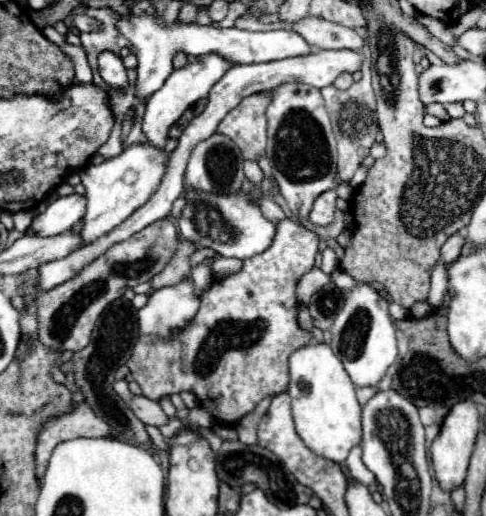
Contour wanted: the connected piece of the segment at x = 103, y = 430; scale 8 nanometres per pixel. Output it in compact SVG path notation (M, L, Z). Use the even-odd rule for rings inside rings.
M85 400L75 402L75 408L63 416L51 418L43 422L41 432L37 436L37 478L43 478L49 456L53 448L71 438L97 438L97 436L115 436L115 428L105 420L99 420L95 412L91 412Z

